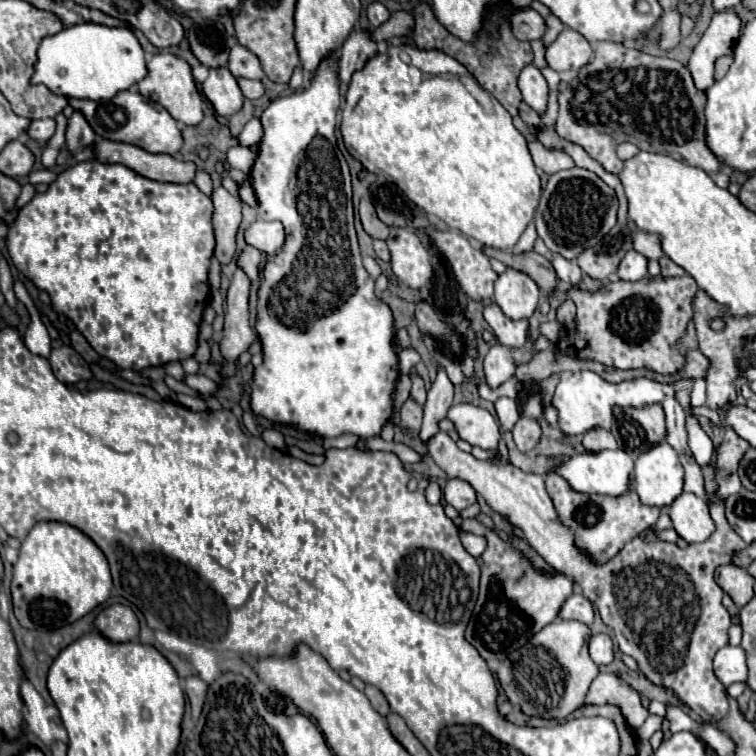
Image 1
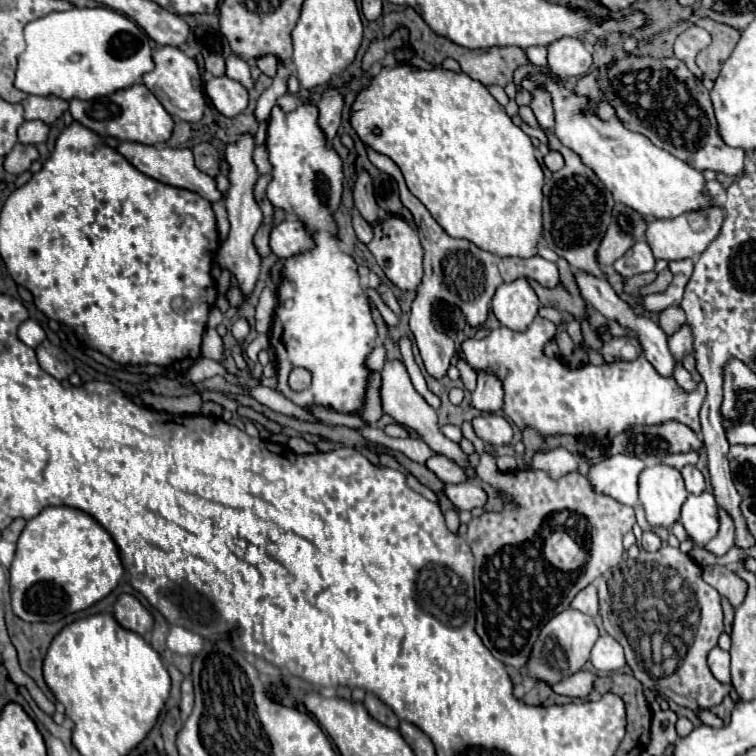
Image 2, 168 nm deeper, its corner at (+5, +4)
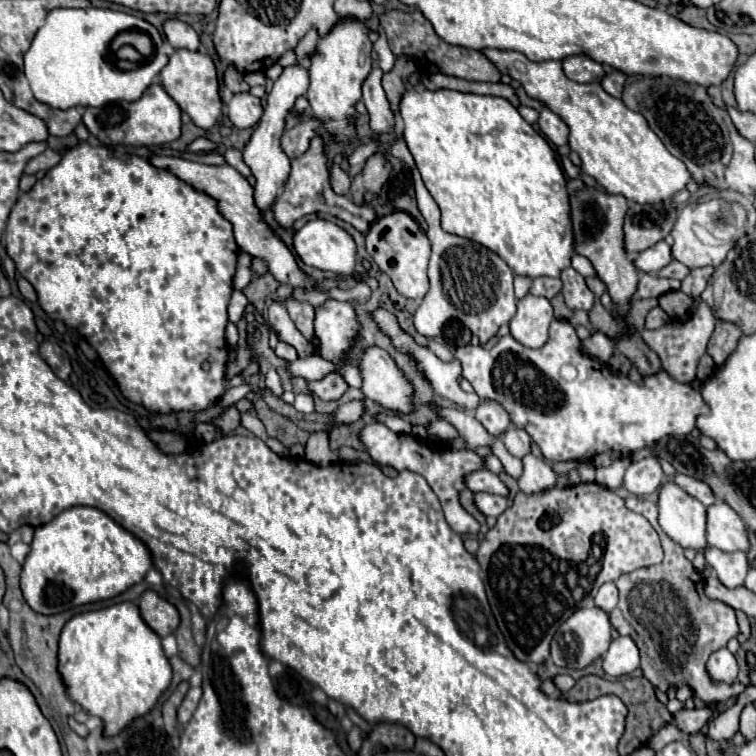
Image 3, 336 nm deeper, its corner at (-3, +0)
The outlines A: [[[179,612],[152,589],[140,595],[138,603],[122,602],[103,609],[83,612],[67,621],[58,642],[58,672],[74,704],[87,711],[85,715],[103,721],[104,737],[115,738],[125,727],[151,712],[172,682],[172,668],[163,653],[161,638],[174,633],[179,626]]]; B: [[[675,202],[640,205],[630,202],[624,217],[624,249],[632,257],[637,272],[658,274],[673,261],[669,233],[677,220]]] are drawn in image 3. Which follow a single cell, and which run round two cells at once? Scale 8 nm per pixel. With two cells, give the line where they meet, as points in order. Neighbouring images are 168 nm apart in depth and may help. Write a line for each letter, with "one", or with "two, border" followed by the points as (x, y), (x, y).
A: two, border (137, 603), (140, 618), (160, 638)
B: two, border (668, 239), (658, 240), (632, 257)

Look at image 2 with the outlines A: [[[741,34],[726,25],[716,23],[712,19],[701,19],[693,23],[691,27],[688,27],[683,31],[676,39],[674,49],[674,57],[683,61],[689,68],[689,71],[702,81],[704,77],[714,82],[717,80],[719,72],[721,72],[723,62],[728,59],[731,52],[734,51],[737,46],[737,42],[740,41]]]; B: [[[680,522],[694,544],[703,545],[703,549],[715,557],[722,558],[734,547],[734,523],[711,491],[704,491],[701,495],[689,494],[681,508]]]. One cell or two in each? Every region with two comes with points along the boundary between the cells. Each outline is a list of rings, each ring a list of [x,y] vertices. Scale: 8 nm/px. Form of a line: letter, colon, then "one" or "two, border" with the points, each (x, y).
A: two, border (695, 23), (701, 26), (711, 37), (710, 42), (695, 57), (696, 64), (704, 76)
B: two, border (718, 505), (719, 527), (716, 535), (702, 544)

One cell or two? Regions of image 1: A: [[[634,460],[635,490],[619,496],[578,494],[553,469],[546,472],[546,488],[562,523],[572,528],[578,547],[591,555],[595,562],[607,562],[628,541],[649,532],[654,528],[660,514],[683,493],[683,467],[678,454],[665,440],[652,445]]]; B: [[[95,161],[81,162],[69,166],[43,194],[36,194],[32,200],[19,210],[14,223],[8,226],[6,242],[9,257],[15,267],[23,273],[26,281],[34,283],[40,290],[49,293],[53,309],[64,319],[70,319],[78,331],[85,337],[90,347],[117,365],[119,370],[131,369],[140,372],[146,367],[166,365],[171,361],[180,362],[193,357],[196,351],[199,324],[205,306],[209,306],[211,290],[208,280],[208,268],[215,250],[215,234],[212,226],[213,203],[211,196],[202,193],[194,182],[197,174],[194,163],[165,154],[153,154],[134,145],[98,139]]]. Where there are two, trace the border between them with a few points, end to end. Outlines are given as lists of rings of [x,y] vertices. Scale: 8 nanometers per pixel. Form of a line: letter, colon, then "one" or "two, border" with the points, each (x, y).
A: two, border (635, 489), (637, 496), (643, 503), (659, 505), (664, 509)
B: two, border (95, 161), (123, 164), (153, 180), (178, 183), (192, 182)

